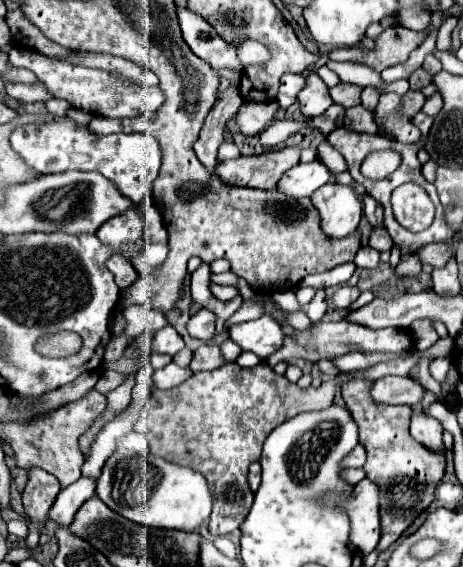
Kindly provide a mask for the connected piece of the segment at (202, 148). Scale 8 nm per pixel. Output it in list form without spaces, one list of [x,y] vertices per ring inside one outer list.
[[[239,84],[229,86],[217,96],[217,102],[205,118],[205,124],[195,142],[195,154],[209,172],[213,172],[217,166],[217,150],[223,144],[223,132],[227,128],[227,122],[237,114],[237,108],[241,104],[243,96],[239,92]]]

